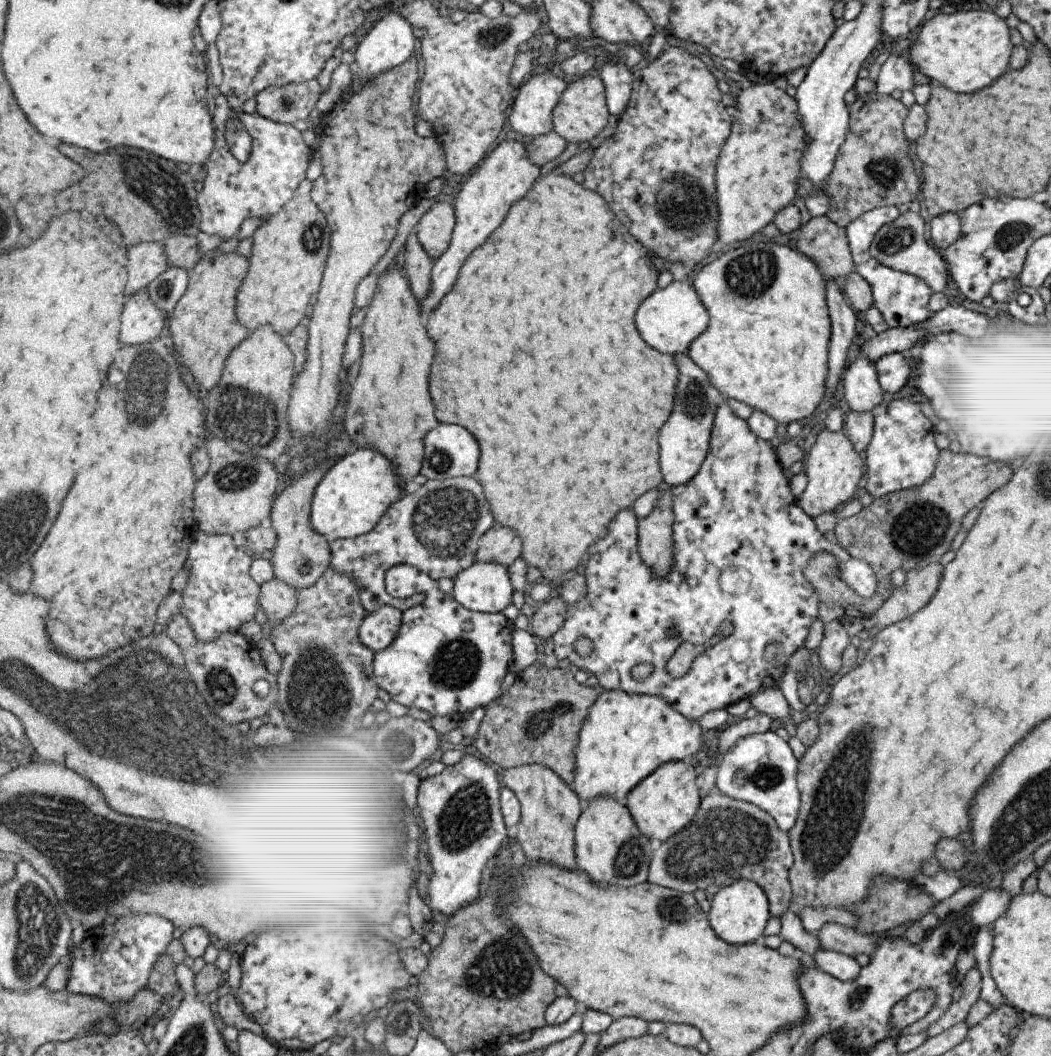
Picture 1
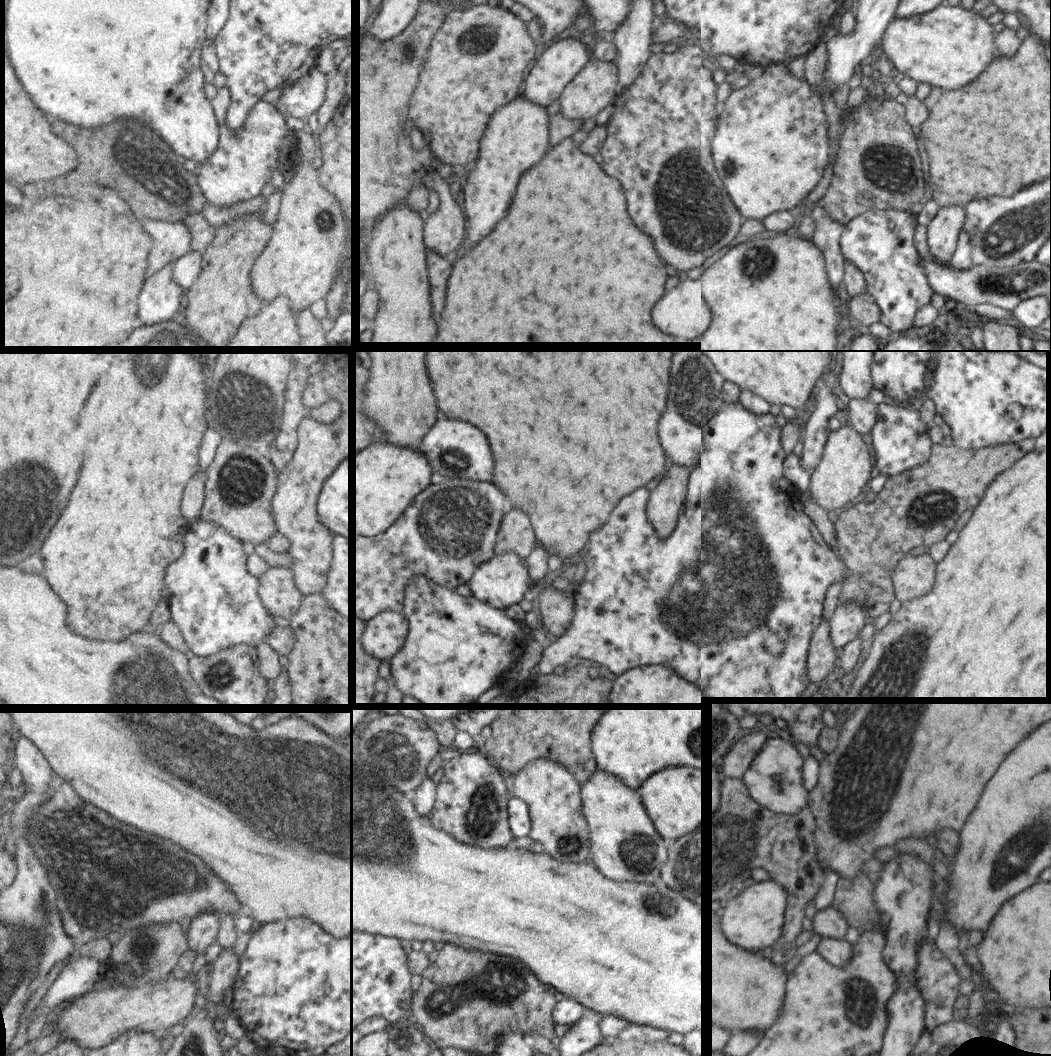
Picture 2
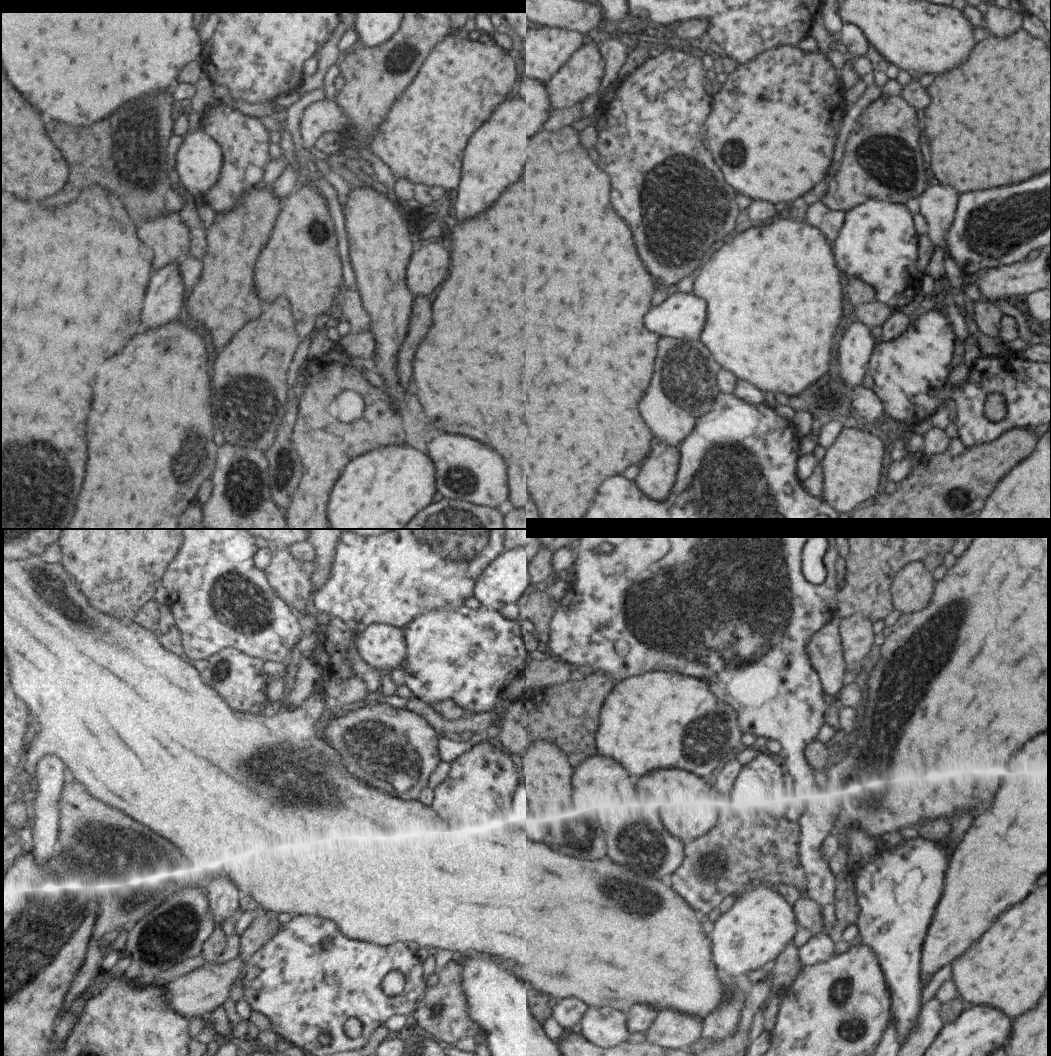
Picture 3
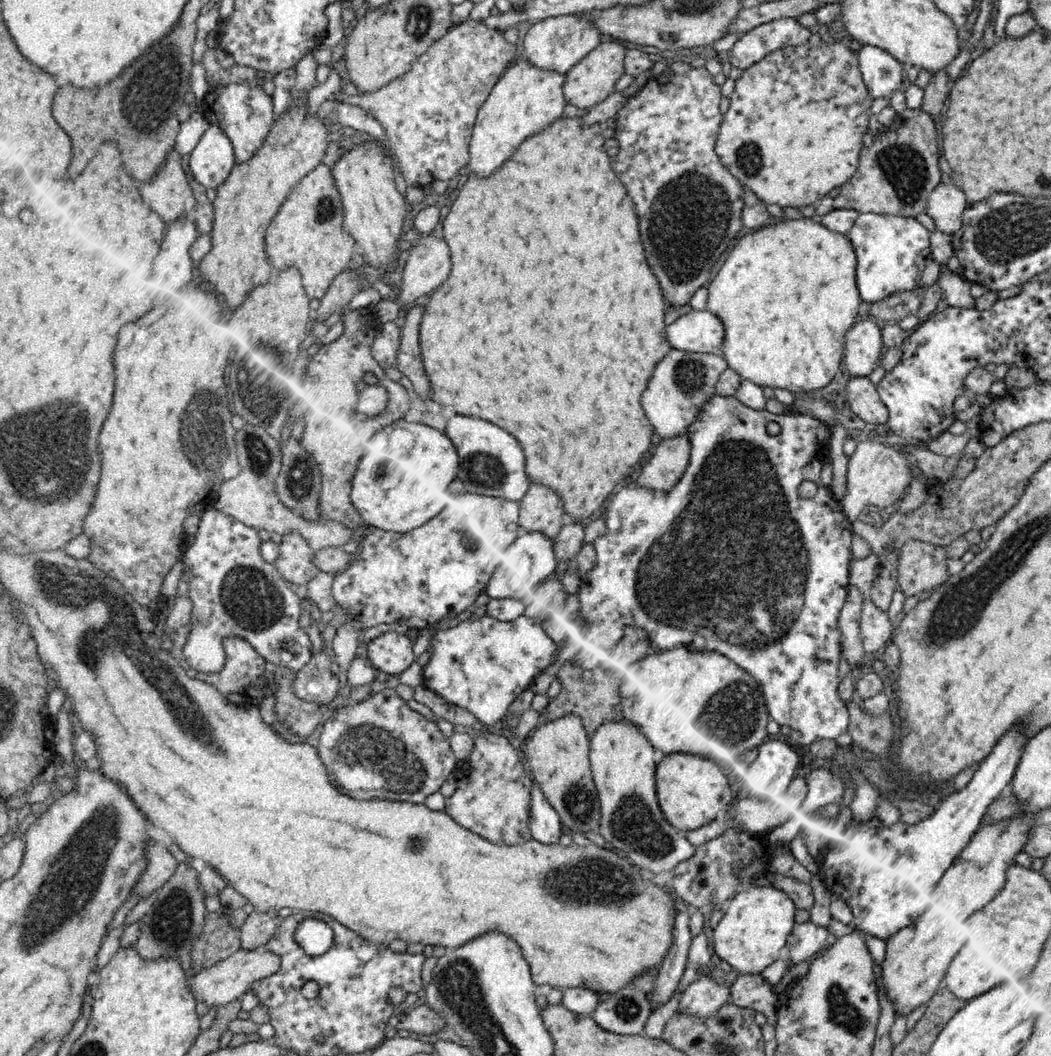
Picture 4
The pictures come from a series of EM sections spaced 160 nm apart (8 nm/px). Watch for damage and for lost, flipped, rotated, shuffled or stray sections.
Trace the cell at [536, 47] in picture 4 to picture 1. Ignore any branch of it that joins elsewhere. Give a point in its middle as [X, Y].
[532, 111]

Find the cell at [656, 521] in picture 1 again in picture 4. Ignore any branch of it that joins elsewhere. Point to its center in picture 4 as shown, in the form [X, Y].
[665, 468]

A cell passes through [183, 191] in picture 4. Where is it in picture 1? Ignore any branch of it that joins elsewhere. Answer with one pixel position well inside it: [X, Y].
[148, 261]

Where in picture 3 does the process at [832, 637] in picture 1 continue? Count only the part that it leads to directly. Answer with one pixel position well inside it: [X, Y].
[856, 633]

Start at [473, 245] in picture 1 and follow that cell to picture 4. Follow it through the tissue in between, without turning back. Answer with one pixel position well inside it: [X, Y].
[525, 100]

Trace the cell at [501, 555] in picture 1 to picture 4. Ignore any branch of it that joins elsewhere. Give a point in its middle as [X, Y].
[543, 512]

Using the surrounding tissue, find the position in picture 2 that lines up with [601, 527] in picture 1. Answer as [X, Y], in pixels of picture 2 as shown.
[606, 525]

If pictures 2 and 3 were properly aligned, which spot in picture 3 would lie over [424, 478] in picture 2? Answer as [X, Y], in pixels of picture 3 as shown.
[414, 493]

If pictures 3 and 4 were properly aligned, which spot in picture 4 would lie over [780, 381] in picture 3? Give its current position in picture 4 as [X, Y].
[785, 388]

